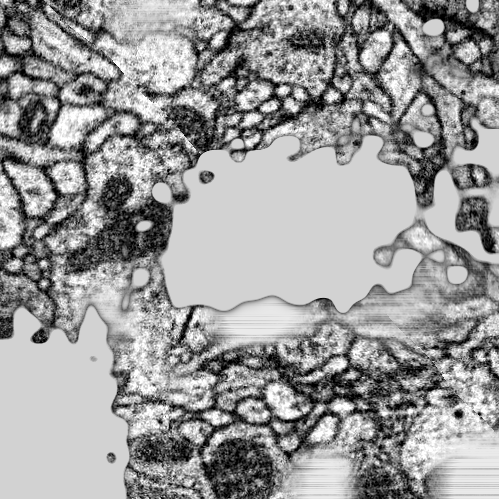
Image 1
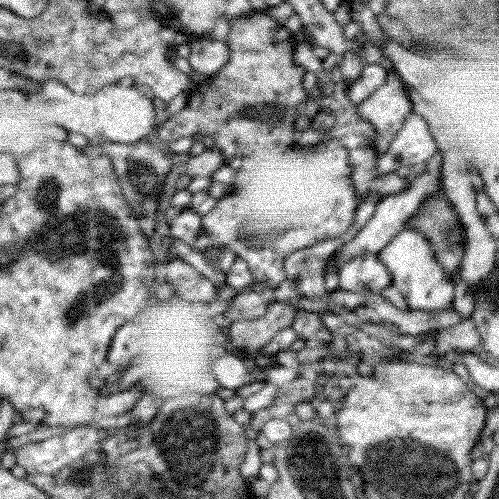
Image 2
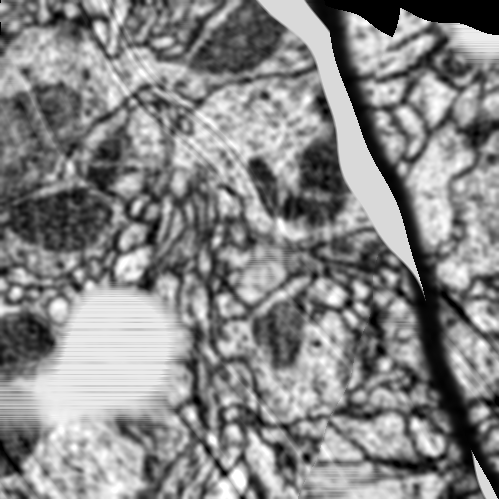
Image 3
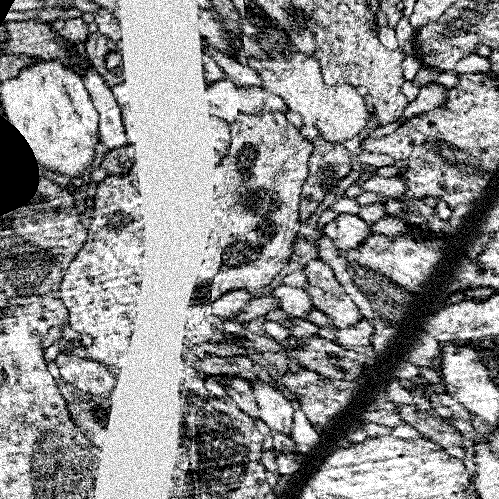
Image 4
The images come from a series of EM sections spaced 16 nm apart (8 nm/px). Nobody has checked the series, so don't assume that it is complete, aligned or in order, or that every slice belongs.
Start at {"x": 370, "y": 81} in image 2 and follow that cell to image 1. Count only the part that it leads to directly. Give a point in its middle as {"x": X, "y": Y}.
{"x": 379, "y": 43}

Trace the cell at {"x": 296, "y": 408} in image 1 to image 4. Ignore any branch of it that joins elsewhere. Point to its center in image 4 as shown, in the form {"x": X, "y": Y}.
{"x": 276, "y": 413}

